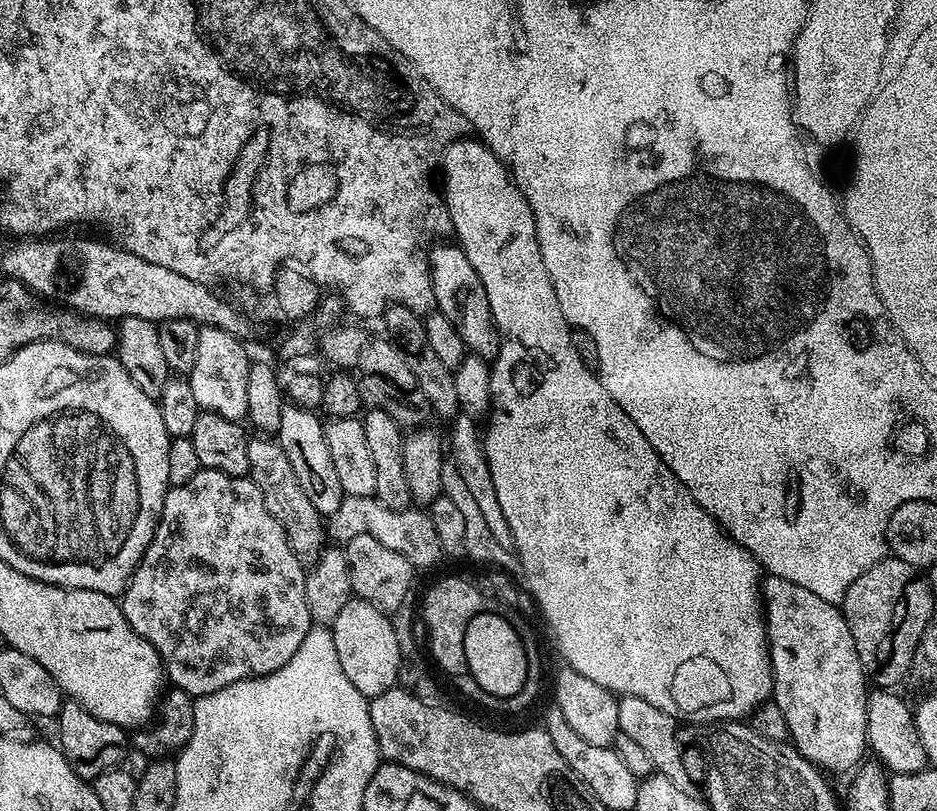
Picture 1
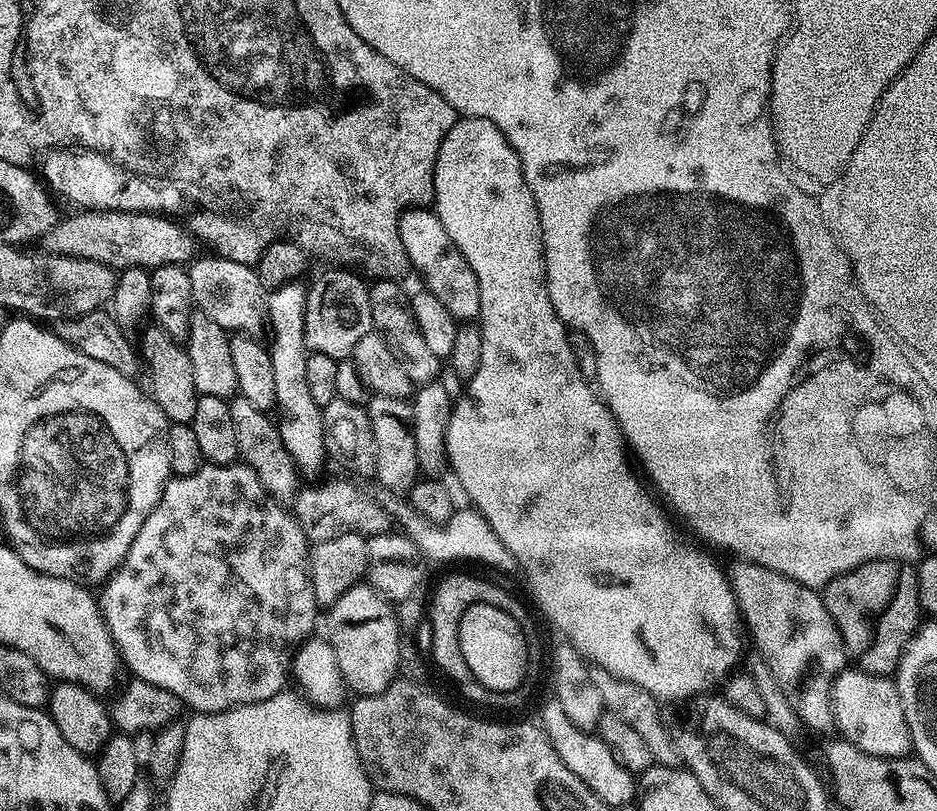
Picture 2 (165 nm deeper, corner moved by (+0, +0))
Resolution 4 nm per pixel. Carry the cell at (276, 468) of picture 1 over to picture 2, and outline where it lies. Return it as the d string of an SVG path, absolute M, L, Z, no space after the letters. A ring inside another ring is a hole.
M238 394L228 400L228 405L230 418L234 418L238 430L239 459L250 470L254 470L258 482L262 482L264 489L275 500L279 500L285 506L291 505L298 491L298 483L296 484L298 470L282 442L279 423L269 413L258 410L258 406L253 406L250 401Z

